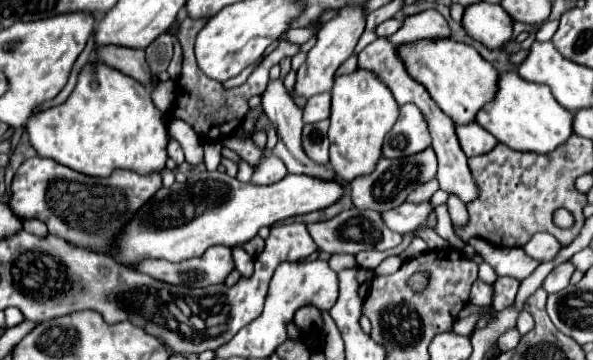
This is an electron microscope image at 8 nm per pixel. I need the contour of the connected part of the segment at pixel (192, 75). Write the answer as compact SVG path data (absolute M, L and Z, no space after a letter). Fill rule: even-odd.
M185 18L179 28L179 42L183 46L183 72L177 80L177 100L175 106L169 114L173 114L175 118L185 120L187 124L191 124L195 128L195 132L201 136L201 140L217 140L221 136L231 136L233 130L243 122L247 110L249 110L248 100L254 95L260 95L265 91L269 81L270 69L285 57L293 57L299 52L301 46L293 44L287 40L287 32L283 38L279 38L278 47L265 57L265 60L253 70L253 74L249 76L247 81L232 89L225 89L217 80L207 78L203 72L199 72L197 64L195 64L195 56L193 56L193 44L195 38L199 34L199 30L205 26L207 20L191 20Z

